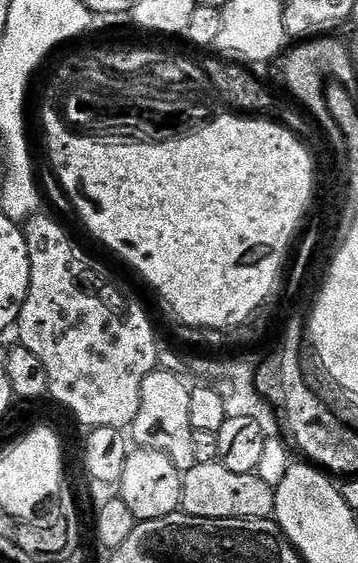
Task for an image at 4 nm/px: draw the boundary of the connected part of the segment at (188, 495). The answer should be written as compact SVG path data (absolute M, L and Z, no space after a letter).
M200 461L182 476L181 510L209 519L269 519L274 513L274 492L257 473L232 473L220 461Z

